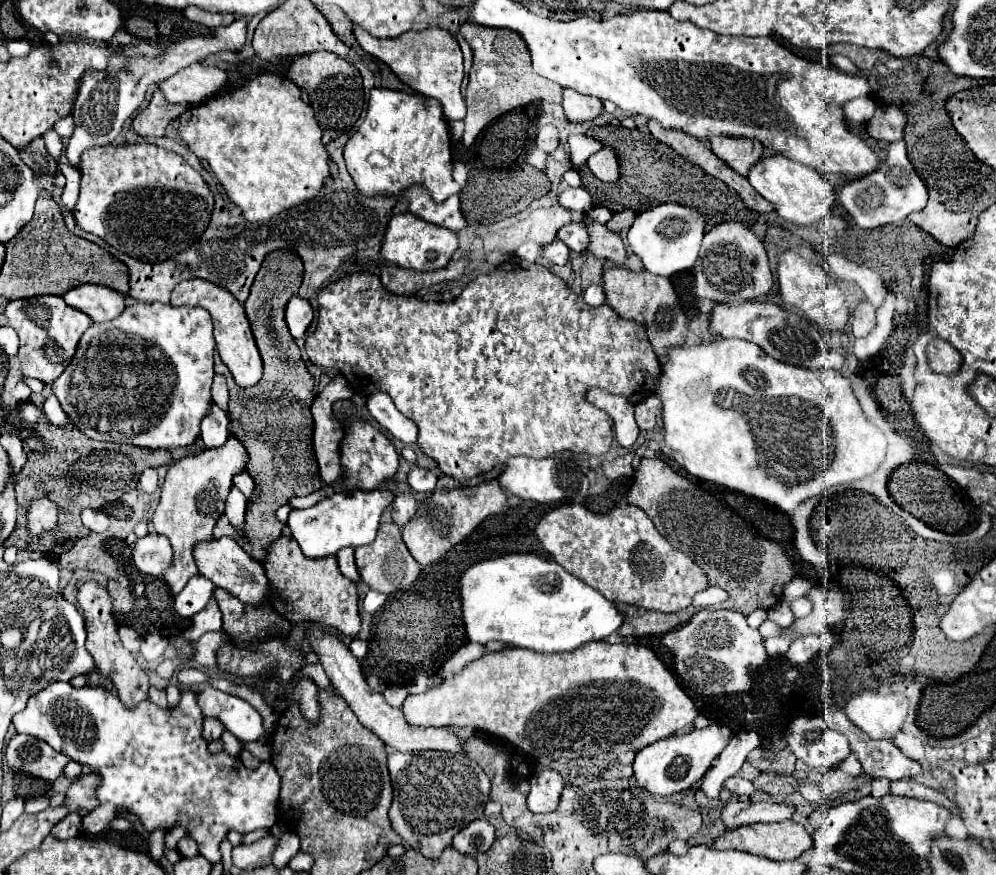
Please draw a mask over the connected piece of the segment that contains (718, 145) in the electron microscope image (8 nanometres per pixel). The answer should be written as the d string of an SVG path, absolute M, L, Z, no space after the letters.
M716 137L710 139L710 149L720 161L724 161L730 169L734 169L742 177L748 177L750 167L758 163L762 157L762 145L748 139Z

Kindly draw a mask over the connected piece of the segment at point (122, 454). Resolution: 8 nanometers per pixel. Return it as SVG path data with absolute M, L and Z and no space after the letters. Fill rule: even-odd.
M36 423L34 425L34 435L24 439L26 443L26 455L28 455L28 461L26 465L22 467L22 471L16 475L16 495L18 495L18 523L16 523L16 529L14 533L10 535L10 539L4 543L4 545L14 545L18 549L28 549L28 551L40 551L44 555L50 555L50 557L58 557L62 553L66 553L74 543L76 539L82 539L86 537L90 531L82 525L80 521L80 511L90 507L90 509L100 509L104 503L110 503L110 501L116 501L120 499L126 491L132 491L136 489L138 485L138 479L140 479L140 473L146 469L146 467L162 467L162 465L170 465L172 463L172 455L168 449L146 449L146 447L134 447L134 445L116 445L116 443L104 443L104 441L94 441L94 439L88 439L88 435L84 435L82 431L76 431L76 427L72 427L72 423L68 423L66 429L58 429L58 427L52 427L50 423ZM40 497L48 497L52 499L52 503L58 505L58 525L48 531L46 535L40 535L40 537L32 537L28 535L28 541L24 545L24 529L26 529L26 511L28 511L28 505L34 501L34 499L40 499Z

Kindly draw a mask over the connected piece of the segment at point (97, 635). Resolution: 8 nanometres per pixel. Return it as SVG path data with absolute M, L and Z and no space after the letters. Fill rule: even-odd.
M86 581L84 585L80 585L78 589L78 607L84 613L84 621L86 621L86 631L88 631L88 639L86 639L86 649L88 653L94 657L98 669L102 675L106 675L116 691L120 701L126 707L136 707L138 703L148 699L148 675L146 671L138 665L138 661L134 659L134 655L122 647L122 641L118 637L118 625L116 619L112 615L112 597L110 593L98 585L96 581Z

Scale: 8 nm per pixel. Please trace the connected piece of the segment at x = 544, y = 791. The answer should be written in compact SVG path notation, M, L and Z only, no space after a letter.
M542 771L530 779L528 809L532 813L550 813L556 811L560 793L564 789L564 779L556 771Z

